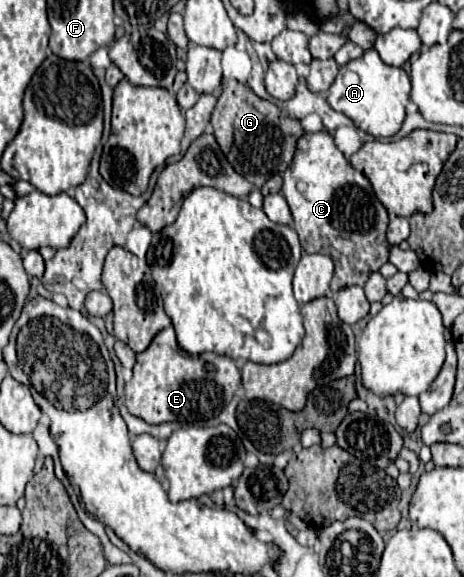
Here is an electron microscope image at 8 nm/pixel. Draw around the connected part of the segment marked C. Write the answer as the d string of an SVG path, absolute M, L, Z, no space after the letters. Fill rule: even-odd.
M327 130L299 138L293 162L283 172L281 194L291 208L295 232L299 234L303 250L327 254L335 260L335 274L331 280L333 292L353 284L363 286L369 274L377 272L387 262L387 210L373 194L371 182L349 164Z

